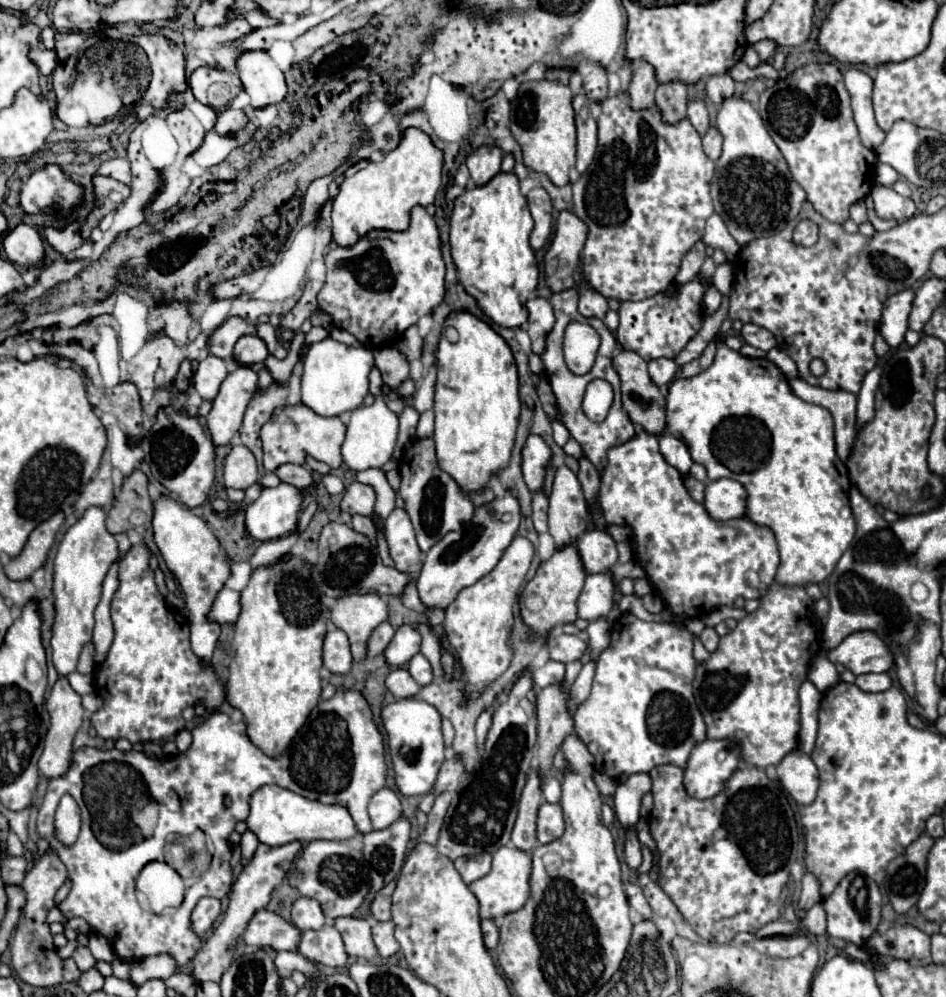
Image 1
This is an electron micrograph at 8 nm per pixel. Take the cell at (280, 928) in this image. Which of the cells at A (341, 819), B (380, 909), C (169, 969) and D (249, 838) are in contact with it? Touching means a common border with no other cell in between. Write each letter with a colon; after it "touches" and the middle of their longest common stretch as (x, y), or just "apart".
A: apart
B: apart
C: apart
D: apart

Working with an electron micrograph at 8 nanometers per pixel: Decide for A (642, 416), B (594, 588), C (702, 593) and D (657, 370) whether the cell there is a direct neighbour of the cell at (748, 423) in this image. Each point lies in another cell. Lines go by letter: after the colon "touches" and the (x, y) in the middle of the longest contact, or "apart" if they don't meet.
A: touches (665, 410)
B: apart
C: touches (775, 540)
D: touches (670, 382)

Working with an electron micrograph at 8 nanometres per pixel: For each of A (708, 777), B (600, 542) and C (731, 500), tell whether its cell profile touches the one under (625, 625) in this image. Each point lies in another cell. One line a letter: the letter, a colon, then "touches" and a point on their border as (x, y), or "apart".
A: touches (691, 751)
B: apart
C: apart

